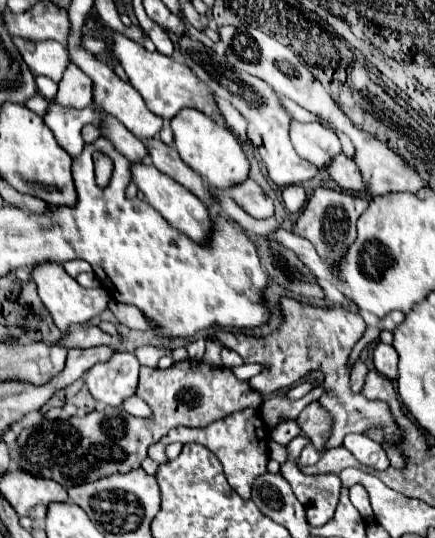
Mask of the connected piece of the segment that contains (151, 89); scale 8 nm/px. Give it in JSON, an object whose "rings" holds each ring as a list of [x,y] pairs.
{"rings":[[[113,34],[111,36],[111,44],[109,44],[111,54],[115,56],[115,60],[123,66],[129,84],[143,96],[147,108],[151,112],[155,112],[161,118],[171,120],[179,110],[183,108],[195,108],[205,112],[207,116],[213,116],[217,122],[225,122],[221,114],[215,112],[215,104],[213,104],[213,94],[207,90],[207,86],[193,74],[193,70],[169,56],[163,56],[159,52],[147,52],[141,44],[125,38],[123,34]]]}

